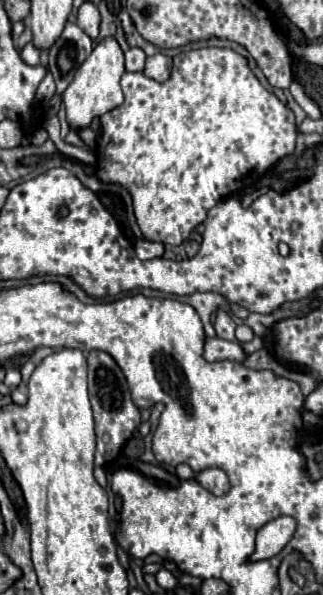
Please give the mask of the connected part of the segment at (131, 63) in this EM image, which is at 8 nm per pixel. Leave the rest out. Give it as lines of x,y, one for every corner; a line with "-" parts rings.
131,47
125,53
125,71
143,71
147,55
139,47

